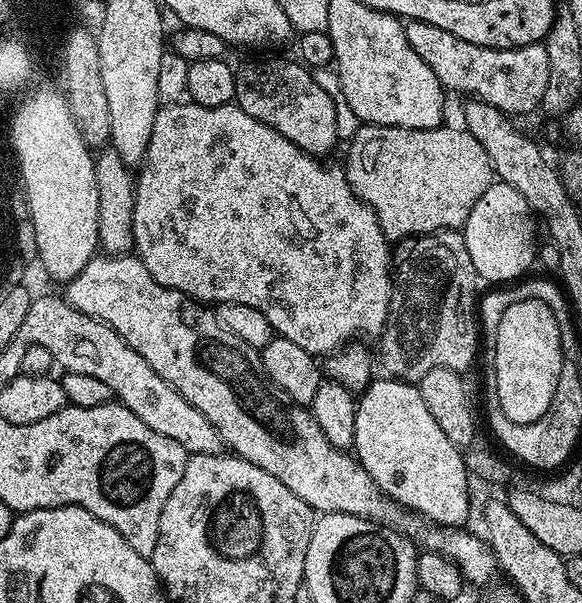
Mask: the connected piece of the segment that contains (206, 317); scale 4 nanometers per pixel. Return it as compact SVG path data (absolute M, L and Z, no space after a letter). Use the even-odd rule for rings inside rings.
M139 257L91 258L86 268L82 268L82 272L78 272L78 276L74 276L66 284L66 290L68 290L66 301L69 305L86 317L95 318L97 322L109 326L131 350L142 356L142 360L146 360L146 364L159 378L172 386L185 401L206 418L216 430L221 443L227 449L229 446L232 449L229 451L235 457L245 458L250 464L262 468L262 472L270 472L274 480L282 480L282 484L286 484L286 488L290 488L290 492L294 492L298 500L305 502L309 510L320 514L353 514L358 518L364 518L377 528L403 535L421 551L432 551L455 563L465 583L493 581L491 578L492 570L494 574L494 559L483 537L471 538L464 528L446 529L434 524L429 525L425 519L405 510L388 495L382 493L351 453L338 451L329 445L305 407L285 404L273 393L269 383L257 373L254 366L252 371L247 356L239 354L244 352L222 337L221 328L211 309L201 308L193 299L184 297L176 290L168 290L165 286L160 286L146 272Z

